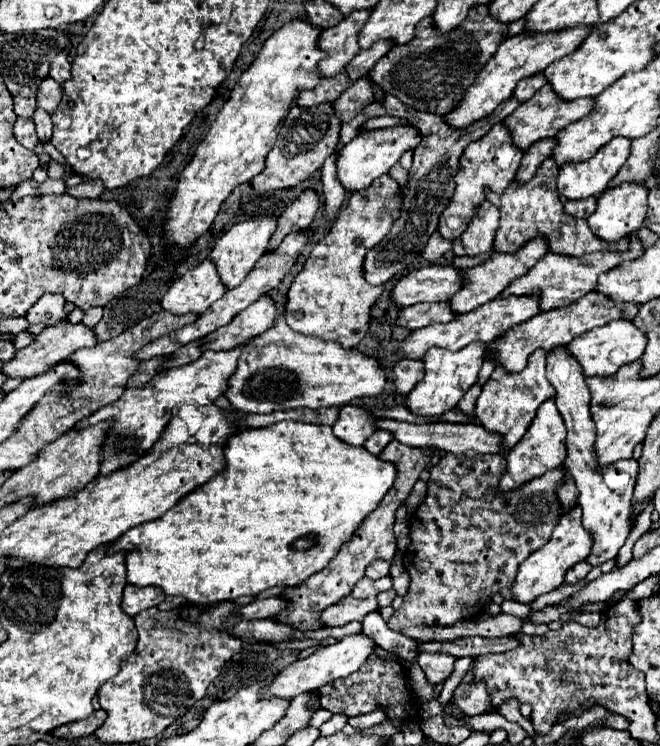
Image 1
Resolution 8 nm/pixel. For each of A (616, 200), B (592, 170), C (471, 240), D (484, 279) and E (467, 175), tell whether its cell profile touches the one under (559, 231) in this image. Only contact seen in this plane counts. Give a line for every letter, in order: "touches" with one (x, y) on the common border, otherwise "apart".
A: touches (600, 237)
B: touches (556, 184)
C: touches (498, 221)
D: touches (524, 245)
E: touches (494, 191)

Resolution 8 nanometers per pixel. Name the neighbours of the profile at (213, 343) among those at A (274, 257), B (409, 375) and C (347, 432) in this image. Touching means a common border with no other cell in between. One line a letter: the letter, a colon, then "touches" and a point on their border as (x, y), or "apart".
A: touches (235, 316)
B: apart
C: apart

